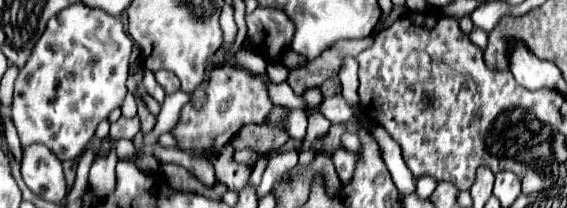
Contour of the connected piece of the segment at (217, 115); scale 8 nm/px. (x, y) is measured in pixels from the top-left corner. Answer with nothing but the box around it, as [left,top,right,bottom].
[170,65,272,153]

